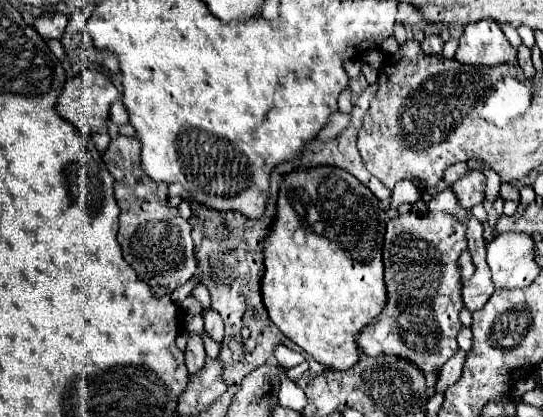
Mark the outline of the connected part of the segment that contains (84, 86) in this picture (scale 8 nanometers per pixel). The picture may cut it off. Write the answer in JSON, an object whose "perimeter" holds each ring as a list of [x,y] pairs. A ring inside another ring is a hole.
{"perimeter":[[[83,70],[81,74],[69,78],[63,86],[63,92],[57,100],[57,112],[61,118],[65,118],[67,122],[71,122],[73,126],[77,126],[81,130],[81,134],[85,136],[93,136],[97,130],[105,128],[105,120],[111,108],[111,102],[119,96],[117,88],[97,70]]]}

